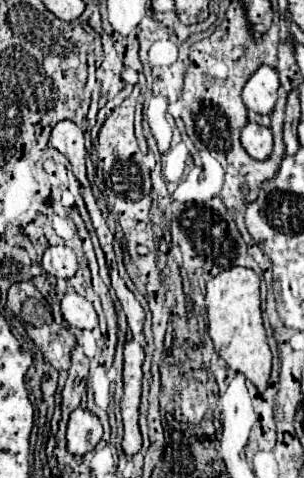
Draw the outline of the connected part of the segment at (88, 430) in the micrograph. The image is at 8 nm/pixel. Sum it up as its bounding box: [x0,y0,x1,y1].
[66,409,102,455]

